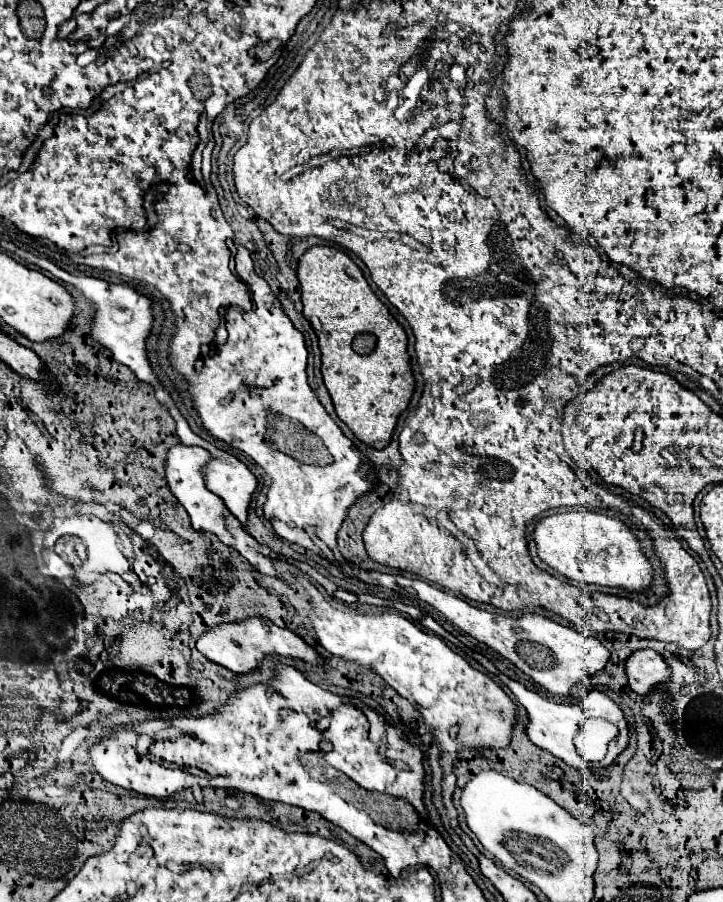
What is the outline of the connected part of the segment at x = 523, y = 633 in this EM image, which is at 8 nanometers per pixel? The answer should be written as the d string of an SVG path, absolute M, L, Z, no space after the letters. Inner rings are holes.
M363 571L363 581L369 585L383 585L383 587L395 589L395 591L411 589L421 601L433 605L439 613L443 613L447 621L451 621L453 625L463 629L467 635L475 637L477 641L485 643L487 647L491 647L493 651L497 651L499 655L509 659L525 675L529 675L535 683L543 685L547 691L557 693L557 695L569 695L569 691L575 683L599 673L611 657L611 653L601 645L599 639L585 637L573 629L563 627L555 621L549 621L541 615L529 613L529 615L521 615L521 617L513 619L513 617L505 617L499 613L489 613L489 611L477 609L477 607L469 605L467 601L463 601L451 593L445 593L421 579L407 579L403 575L385 575L385 573L377 573L377 571L371 571L371 573Z

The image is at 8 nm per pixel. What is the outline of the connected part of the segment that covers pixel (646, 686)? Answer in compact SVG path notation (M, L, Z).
M641 649L627 659L627 677L635 693L649 695L657 685L669 681L671 669L657 651Z

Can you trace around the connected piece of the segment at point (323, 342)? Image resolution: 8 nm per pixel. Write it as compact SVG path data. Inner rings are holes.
M317 245L303 253L297 277L303 315L321 321L321 329L317 331L323 361L321 373L337 417L359 441L375 449L385 449L391 441L397 419L403 409L407 409L415 389L403 327L375 297L361 269L349 259L349 255L335 247Z

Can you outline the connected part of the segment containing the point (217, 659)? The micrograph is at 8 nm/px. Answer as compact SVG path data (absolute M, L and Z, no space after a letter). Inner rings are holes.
M251 617L241 623L233 625L219 625L217 629L211 629L203 635L203 639L197 641L197 649L211 659L213 663L219 663L233 673L249 673L255 671L265 655L283 655L283 657L295 657L311 665L323 665L323 657L309 647L299 635L291 633L289 629L281 629L277 625L271 625L271 621L265 621L261 617Z

